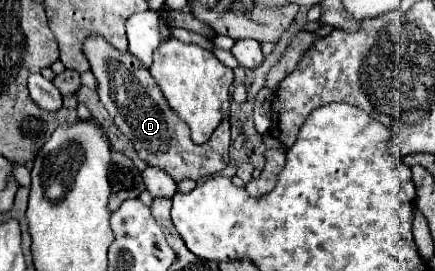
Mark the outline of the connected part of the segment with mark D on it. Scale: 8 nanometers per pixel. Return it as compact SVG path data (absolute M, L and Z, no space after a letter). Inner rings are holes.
M88 36L84 42L84 56L90 62L90 70L98 80L100 102L114 118L114 124L122 134L126 134L138 156L150 166L162 168L172 176L172 180L180 182L184 178L200 180L210 174L218 174L228 166L228 148L230 148L230 126L220 124L212 138L200 146L190 140L190 132L186 124L170 110L160 88L156 86L152 74L144 64L132 56L130 52L120 52L108 44L102 36Z

